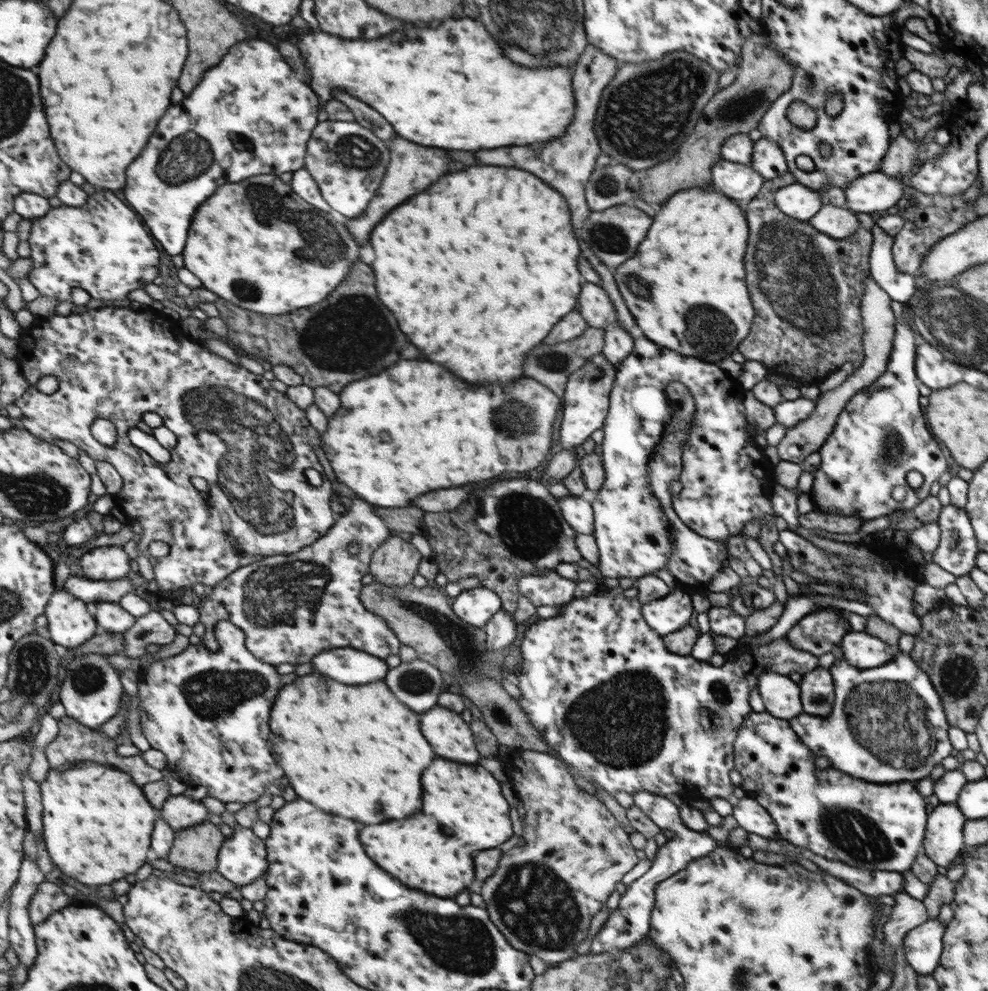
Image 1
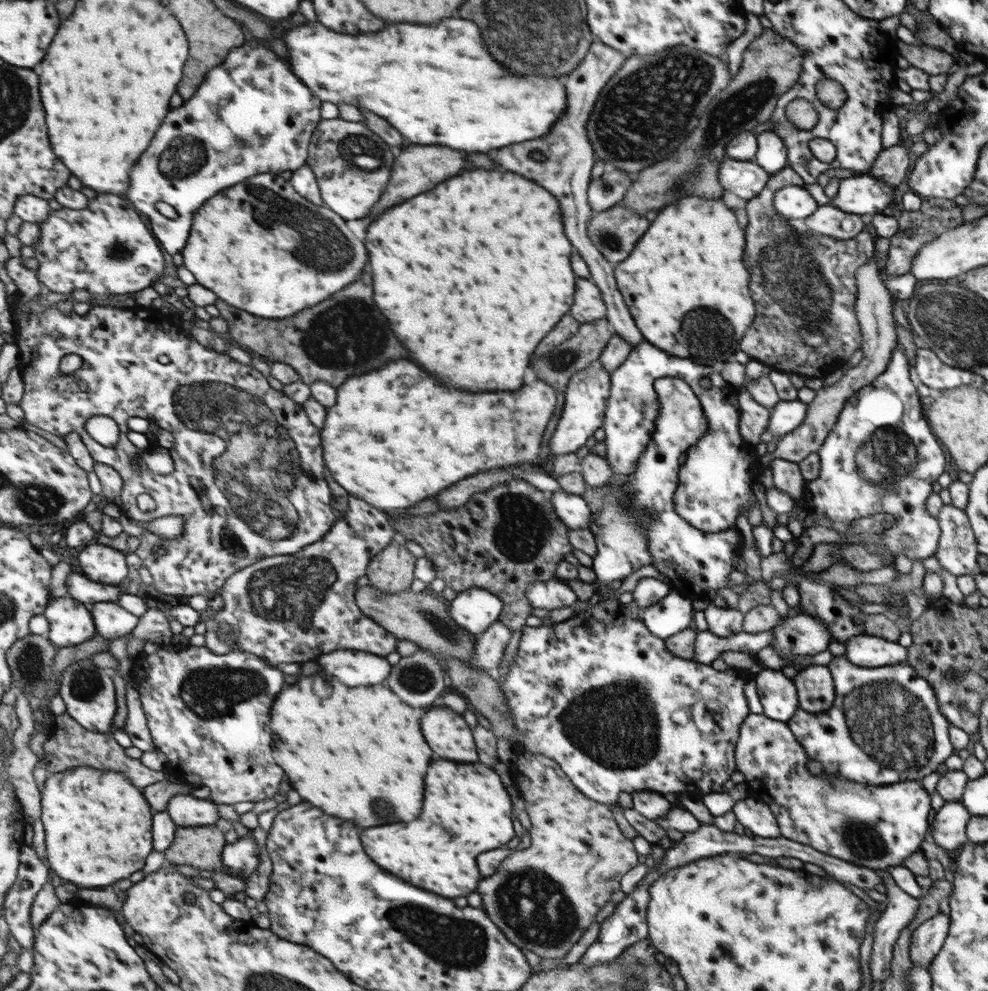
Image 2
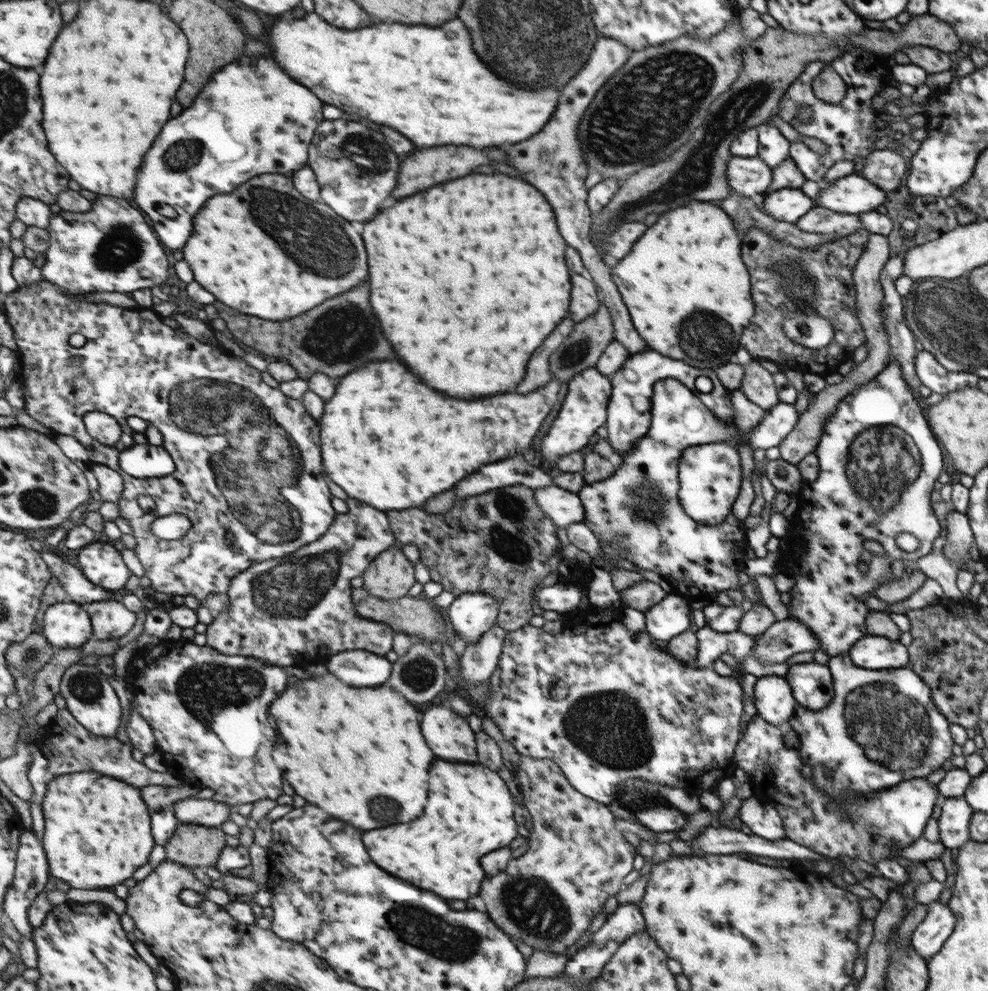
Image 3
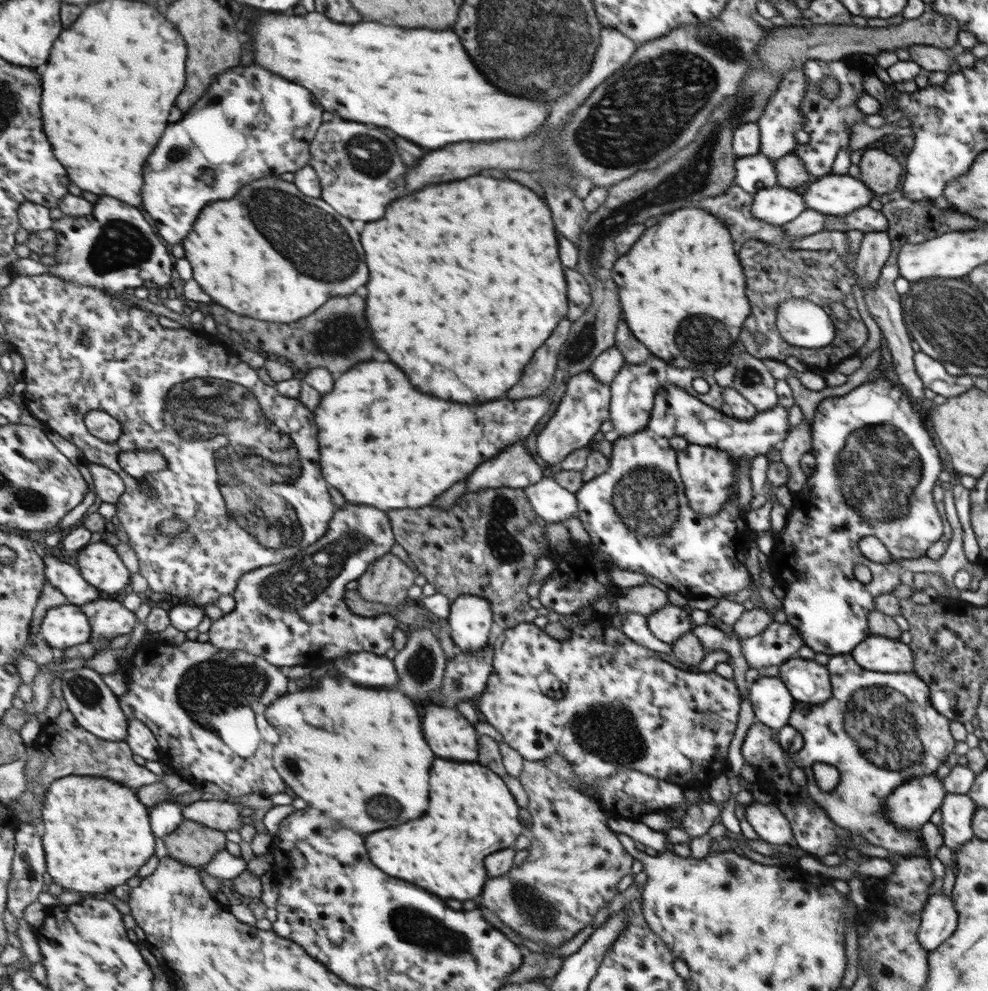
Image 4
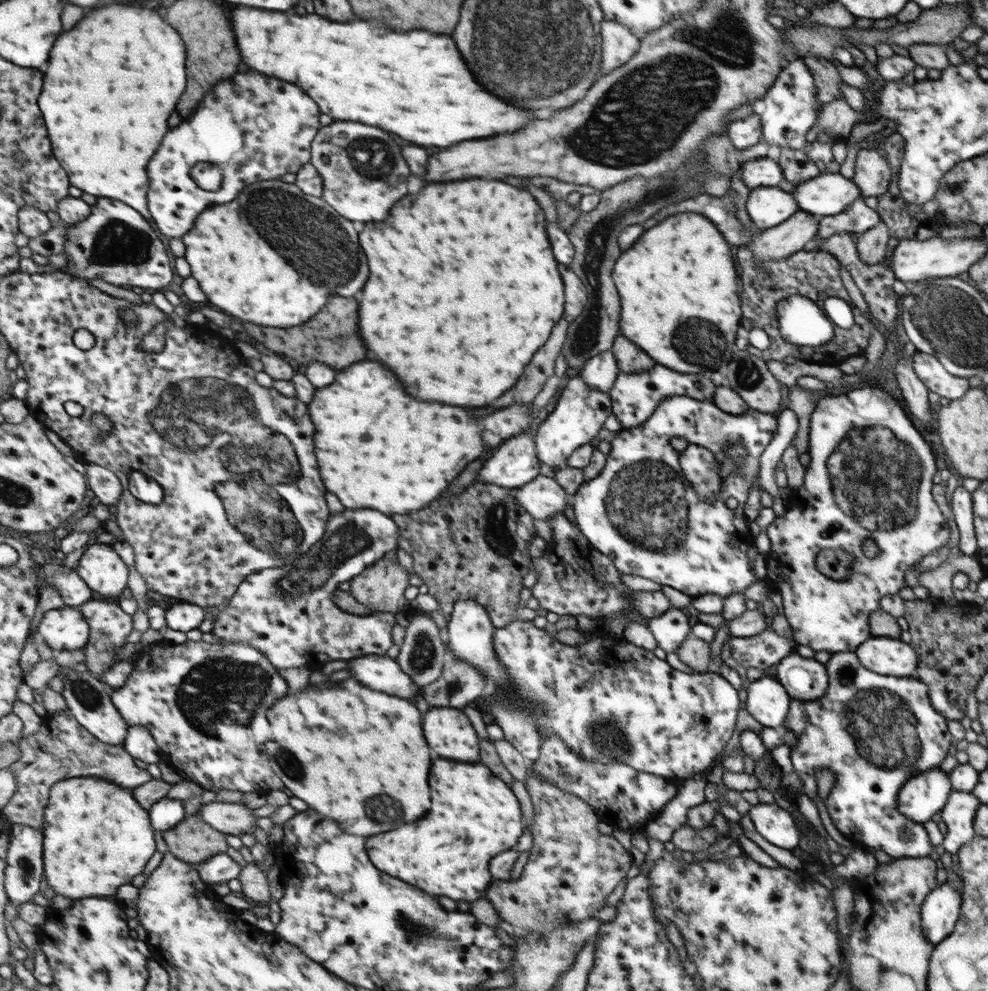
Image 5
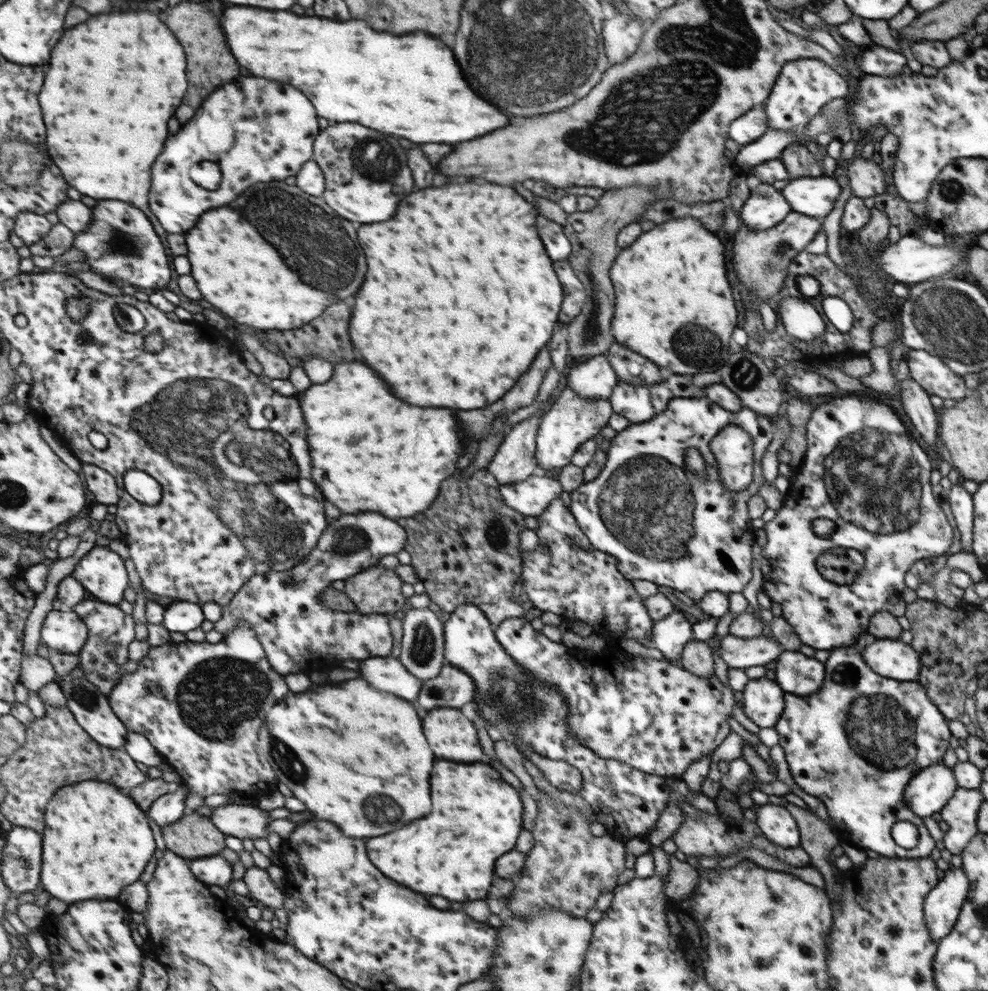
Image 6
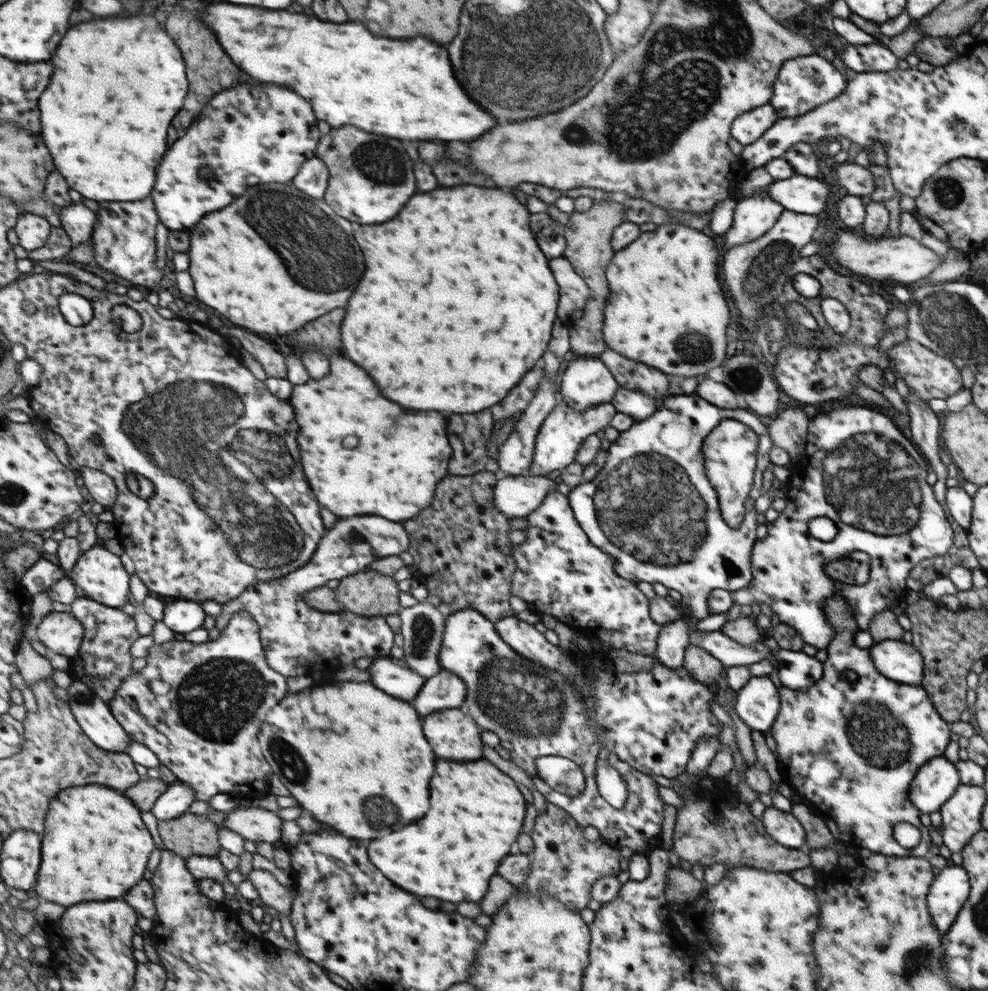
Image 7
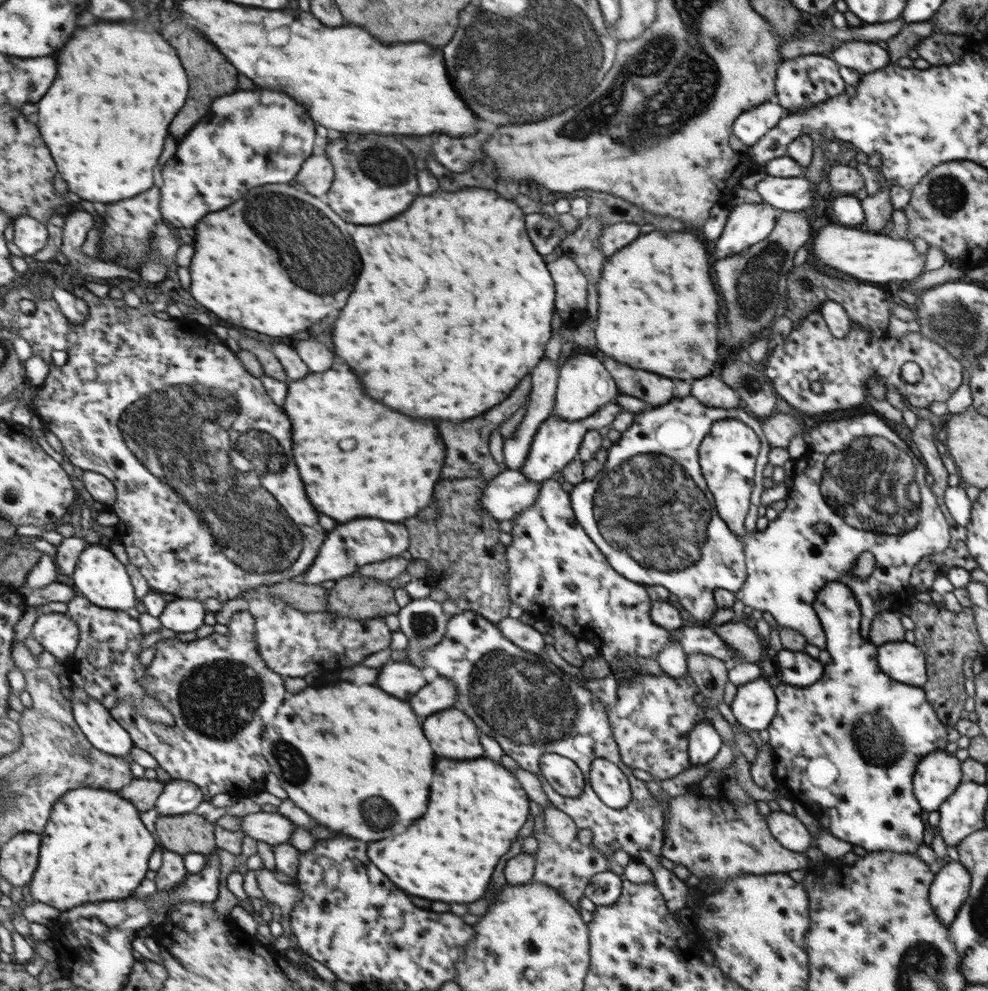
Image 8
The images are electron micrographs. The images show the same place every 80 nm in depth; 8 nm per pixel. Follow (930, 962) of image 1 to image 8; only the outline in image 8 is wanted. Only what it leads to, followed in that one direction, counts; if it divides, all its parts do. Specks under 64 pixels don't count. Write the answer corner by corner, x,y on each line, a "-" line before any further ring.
958,860
943,863
928,888
928,903
941,925
948,927
971,891
971,876

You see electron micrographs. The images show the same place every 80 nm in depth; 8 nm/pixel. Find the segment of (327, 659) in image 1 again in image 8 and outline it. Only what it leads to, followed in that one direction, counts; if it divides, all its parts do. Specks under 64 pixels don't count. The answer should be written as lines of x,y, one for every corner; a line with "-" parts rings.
407,660
389,661
381,667
381,674
377,680
379,688
385,688
385,692
389,692
401,700
409,700
427,684
429,683
427,683
427,678
423,676
421,669
410,664

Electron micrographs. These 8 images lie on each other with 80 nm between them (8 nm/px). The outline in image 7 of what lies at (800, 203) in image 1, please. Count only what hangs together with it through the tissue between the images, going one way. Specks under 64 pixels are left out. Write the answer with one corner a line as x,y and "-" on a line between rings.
765,187
759,188
759,192
755,192
749,198
737,201
731,228
723,234
724,249
757,240
774,226
781,213
783,208
765,194

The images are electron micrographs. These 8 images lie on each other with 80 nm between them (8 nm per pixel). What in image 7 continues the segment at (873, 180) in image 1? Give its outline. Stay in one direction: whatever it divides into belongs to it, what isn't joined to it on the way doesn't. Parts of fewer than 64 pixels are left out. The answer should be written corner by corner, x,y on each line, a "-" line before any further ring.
795,174
765,186
765,194
783,210
816,215
825,207
829,186
815,177

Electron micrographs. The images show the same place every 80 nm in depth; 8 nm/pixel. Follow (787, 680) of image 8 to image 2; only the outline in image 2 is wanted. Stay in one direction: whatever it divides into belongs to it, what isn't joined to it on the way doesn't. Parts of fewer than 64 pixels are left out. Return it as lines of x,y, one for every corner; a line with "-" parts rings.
808,665
797,671
792,680
799,695
799,709
807,715
816,716
829,710
835,698
835,686
831,682
831,670
826,666

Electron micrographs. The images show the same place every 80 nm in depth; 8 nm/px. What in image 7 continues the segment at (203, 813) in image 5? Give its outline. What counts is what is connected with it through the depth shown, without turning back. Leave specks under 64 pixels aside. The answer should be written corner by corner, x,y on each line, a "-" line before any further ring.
261,806
259,808
235,807
226,812
221,828
237,832
246,840
281,844
281,824
283,819
278,813

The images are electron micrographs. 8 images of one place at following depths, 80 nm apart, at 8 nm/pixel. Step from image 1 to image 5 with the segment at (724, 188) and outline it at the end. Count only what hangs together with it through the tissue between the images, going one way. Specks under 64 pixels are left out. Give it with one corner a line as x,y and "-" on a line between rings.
768,157
746,160
740,164
741,182
747,188
777,187
783,181
781,168

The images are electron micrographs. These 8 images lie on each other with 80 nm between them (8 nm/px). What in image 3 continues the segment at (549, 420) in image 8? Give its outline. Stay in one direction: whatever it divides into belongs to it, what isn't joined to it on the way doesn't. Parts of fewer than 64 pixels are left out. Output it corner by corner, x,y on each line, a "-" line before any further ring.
596,366
585,368
568,380
567,392
557,416
543,436
540,450
543,458
556,461
560,456
580,451
587,444
589,436
595,434
606,421
606,404
609,398
609,378
602,375

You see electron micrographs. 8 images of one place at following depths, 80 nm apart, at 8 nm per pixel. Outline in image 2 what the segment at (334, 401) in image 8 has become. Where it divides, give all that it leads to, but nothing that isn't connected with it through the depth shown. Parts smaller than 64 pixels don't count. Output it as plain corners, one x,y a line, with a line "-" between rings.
391,362
381,370
353,376
339,388
337,406
329,410
321,434
325,462
337,482
353,496
383,511
406,509
467,476
489,468
533,465
539,456
541,436
555,408
555,400
555,388
539,379
527,380
527,384
513,392
471,394
439,384
433,374
415,362

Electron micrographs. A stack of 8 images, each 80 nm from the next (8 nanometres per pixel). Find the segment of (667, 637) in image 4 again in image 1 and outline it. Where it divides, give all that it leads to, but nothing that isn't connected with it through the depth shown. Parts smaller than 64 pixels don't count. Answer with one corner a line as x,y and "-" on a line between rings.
676,589
657,600
640,605
640,612
649,628
662,637
687,625
693,612
689,597
687,592

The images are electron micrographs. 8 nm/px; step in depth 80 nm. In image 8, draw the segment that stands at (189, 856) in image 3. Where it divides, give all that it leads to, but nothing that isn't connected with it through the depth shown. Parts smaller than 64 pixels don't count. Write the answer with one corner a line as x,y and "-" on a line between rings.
197,813
158,815
154,828
162,848
176,854
199,852
207,856
219,847
215,823

